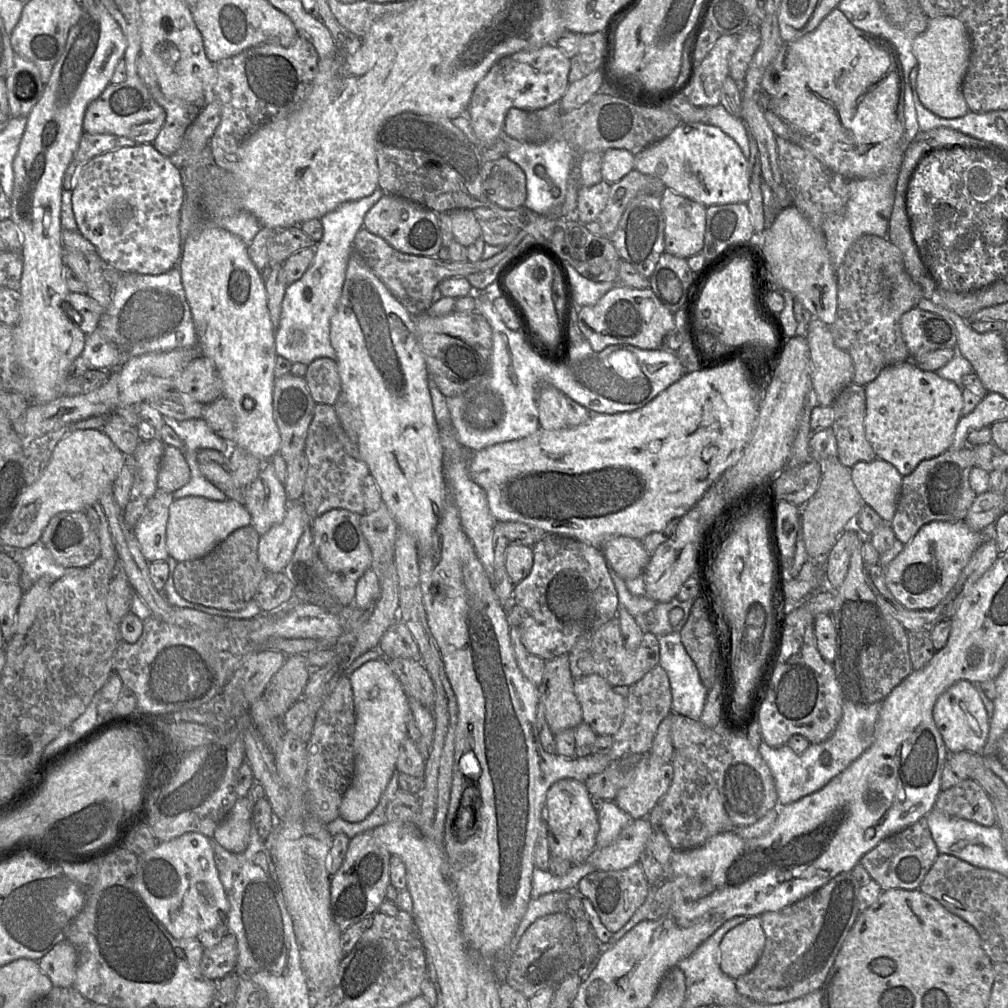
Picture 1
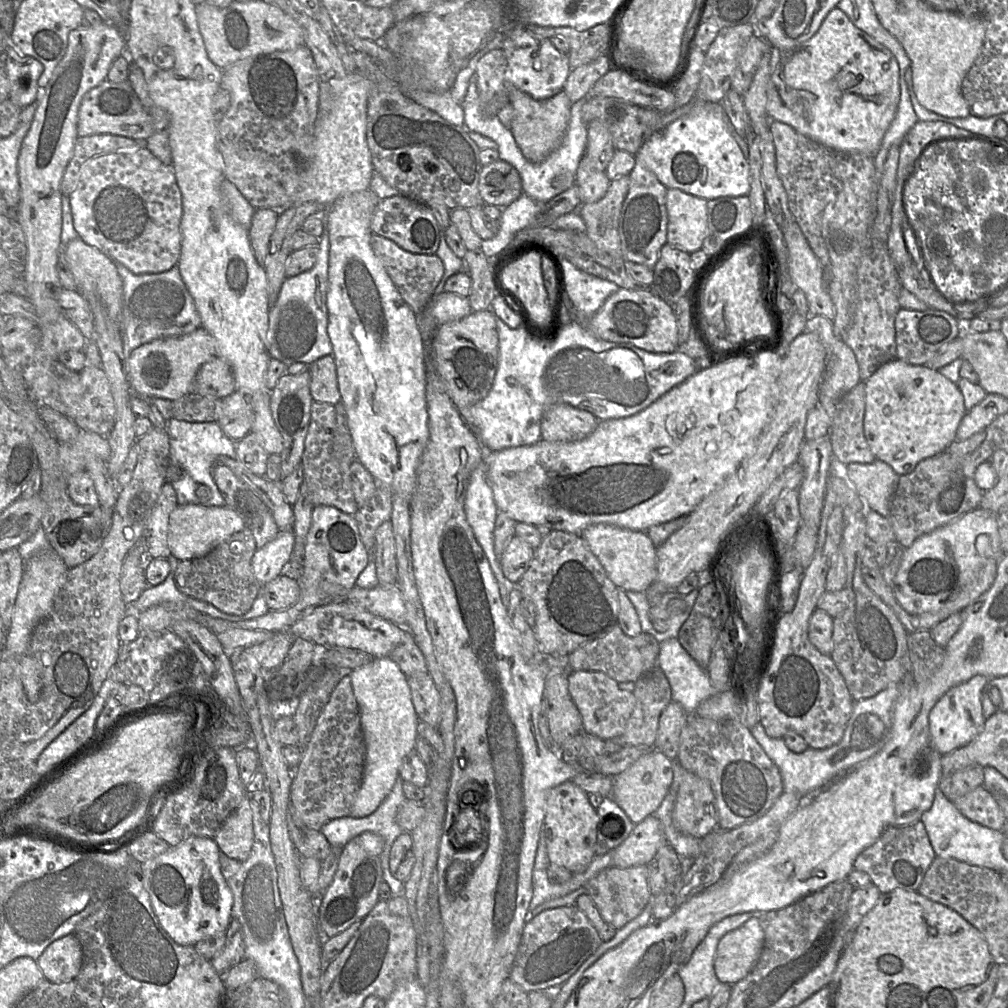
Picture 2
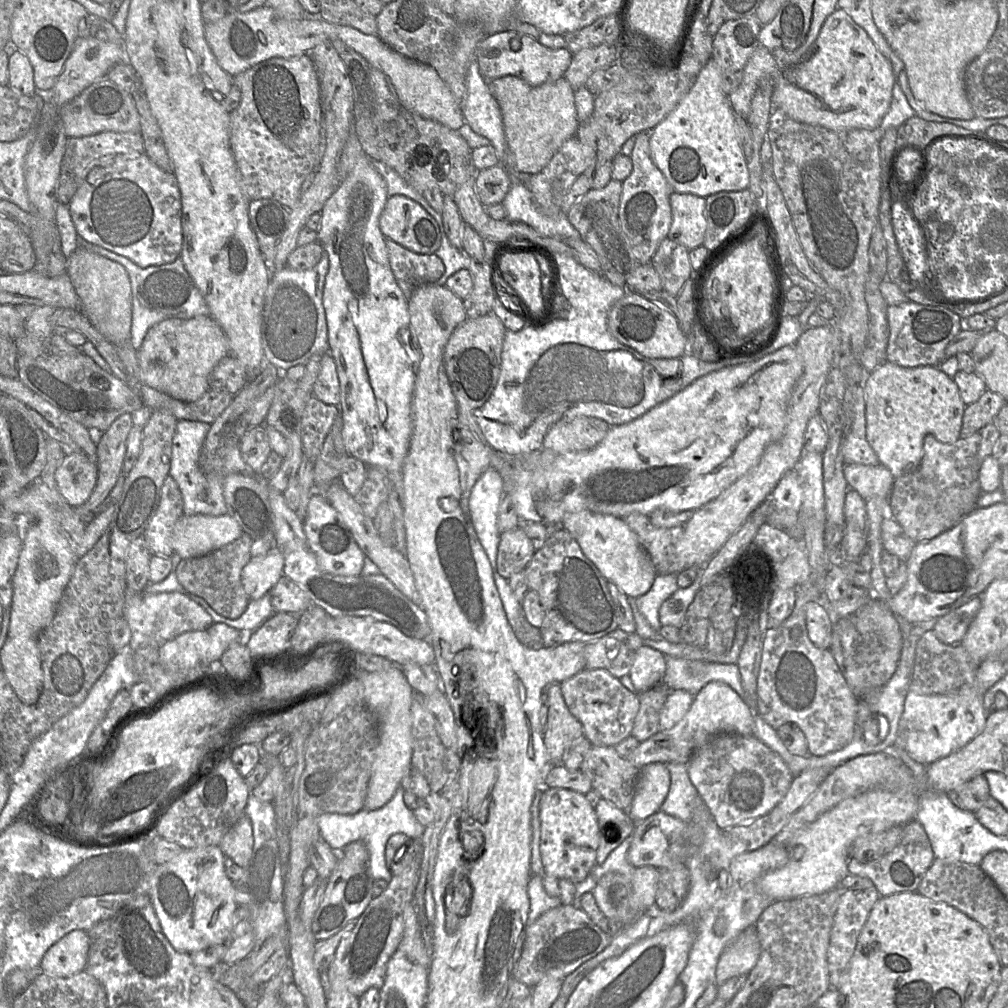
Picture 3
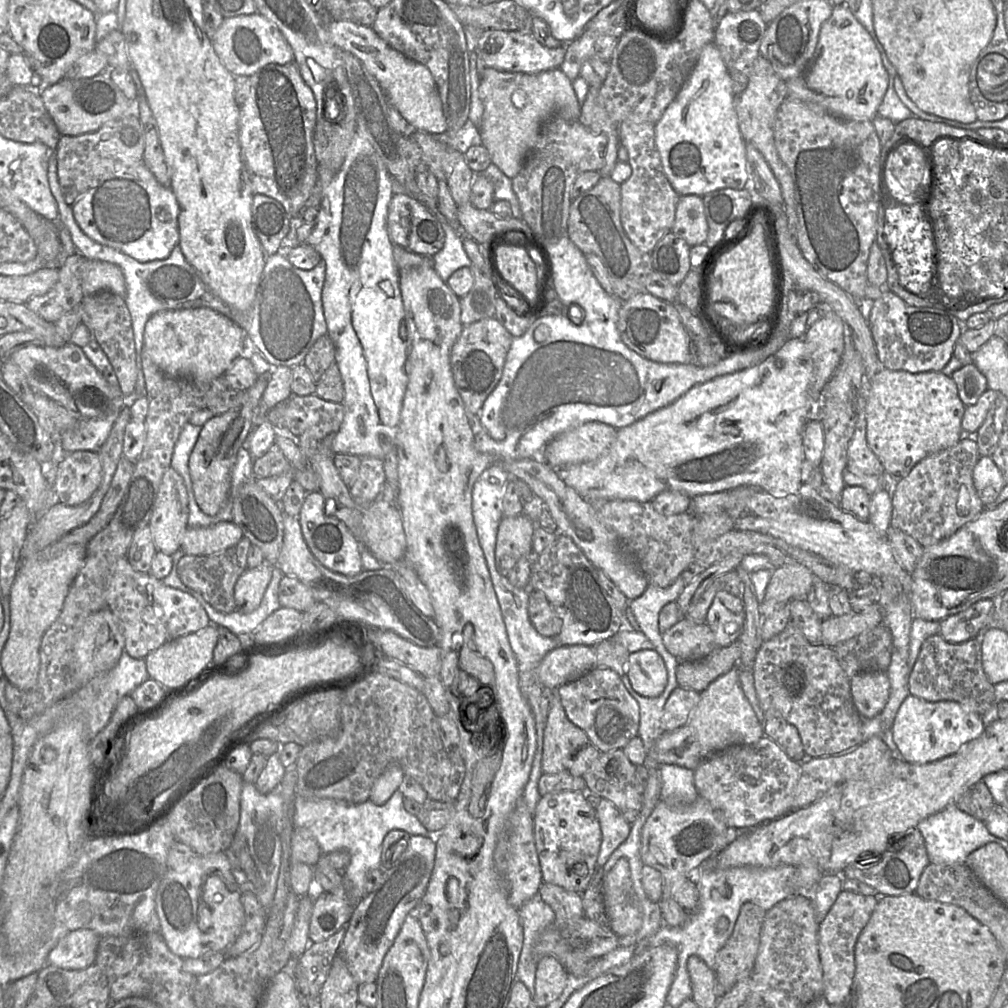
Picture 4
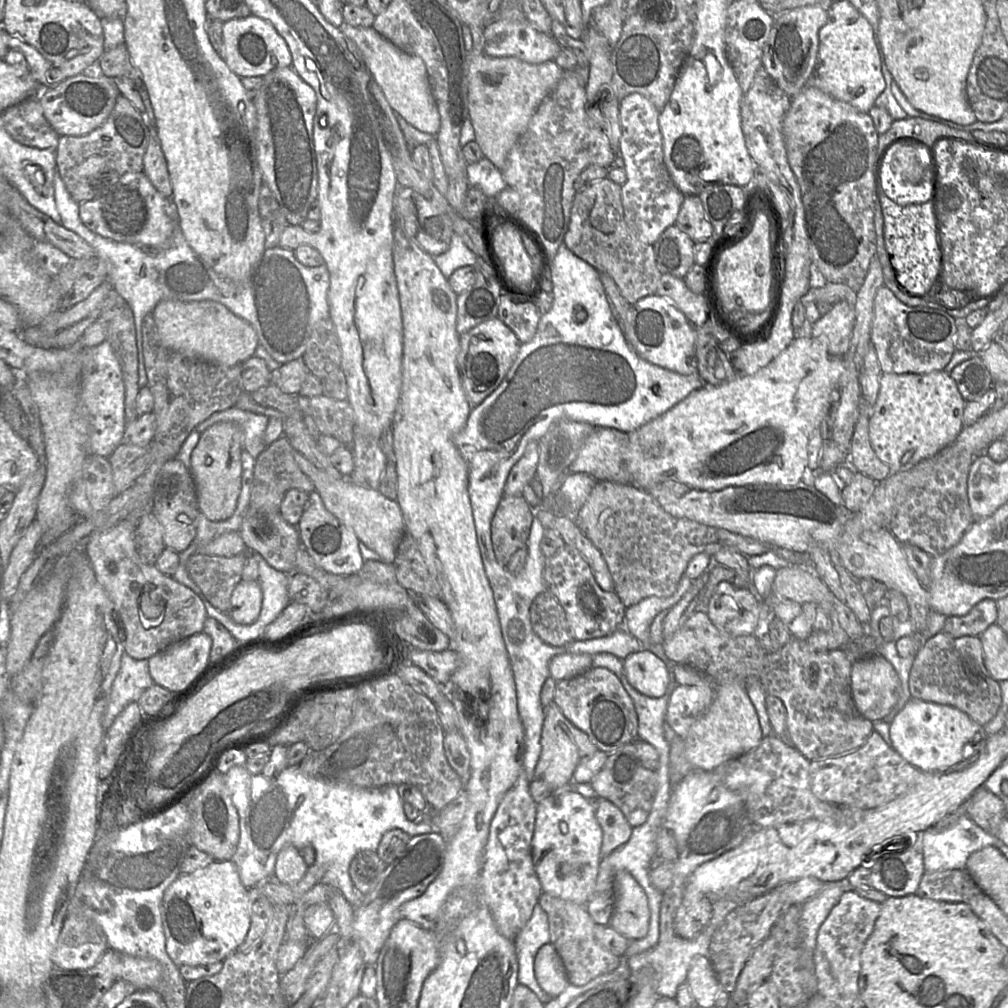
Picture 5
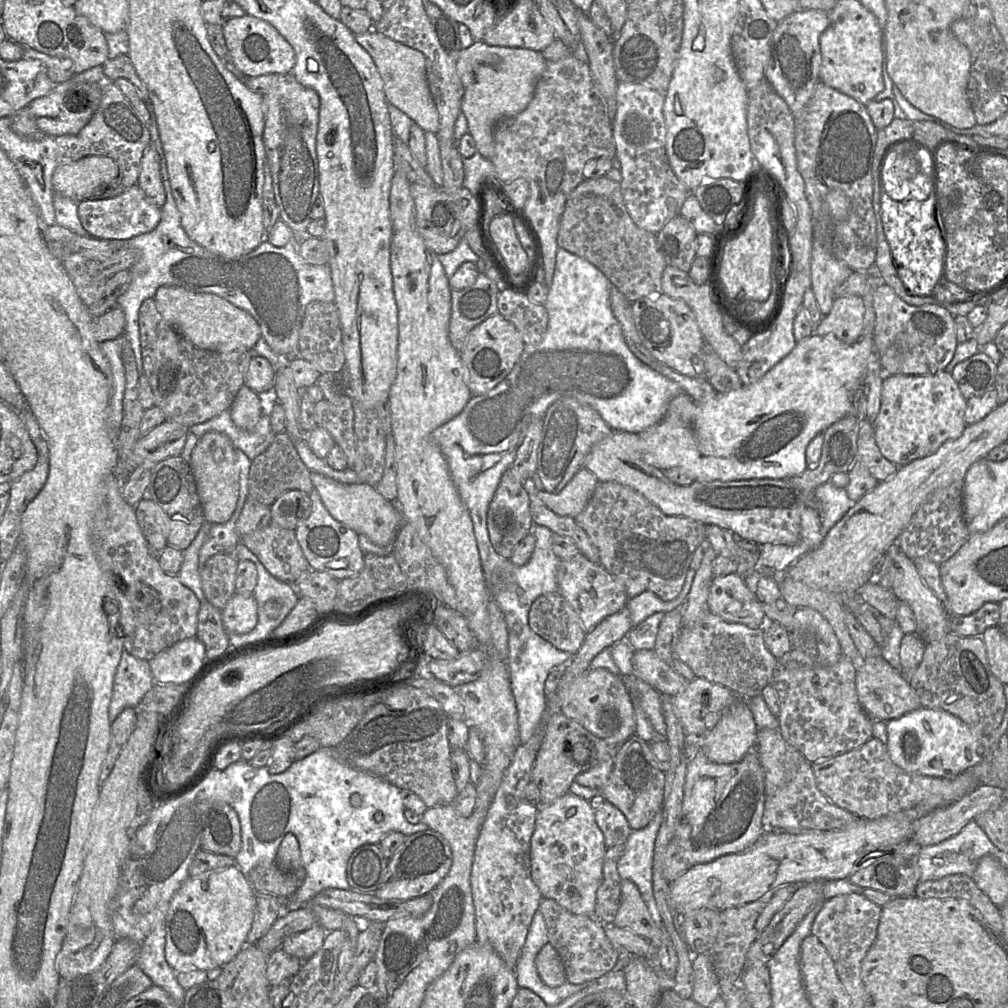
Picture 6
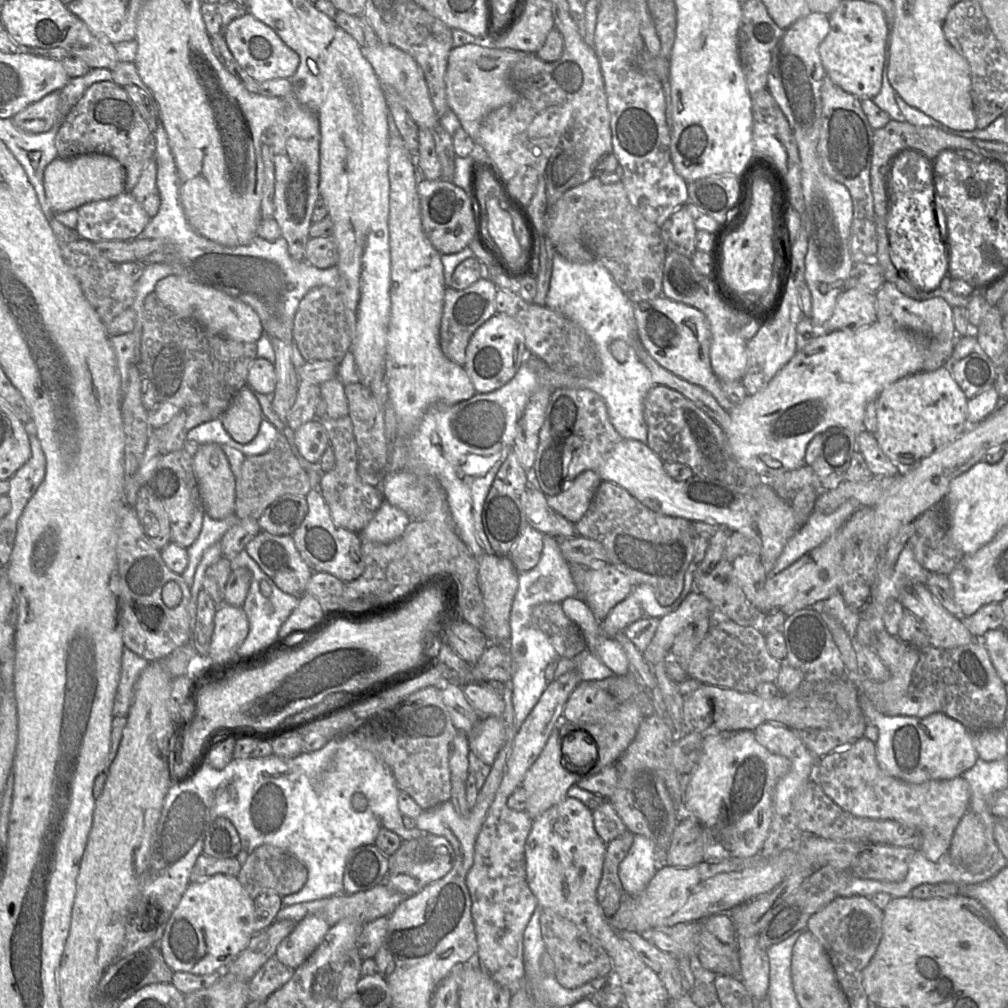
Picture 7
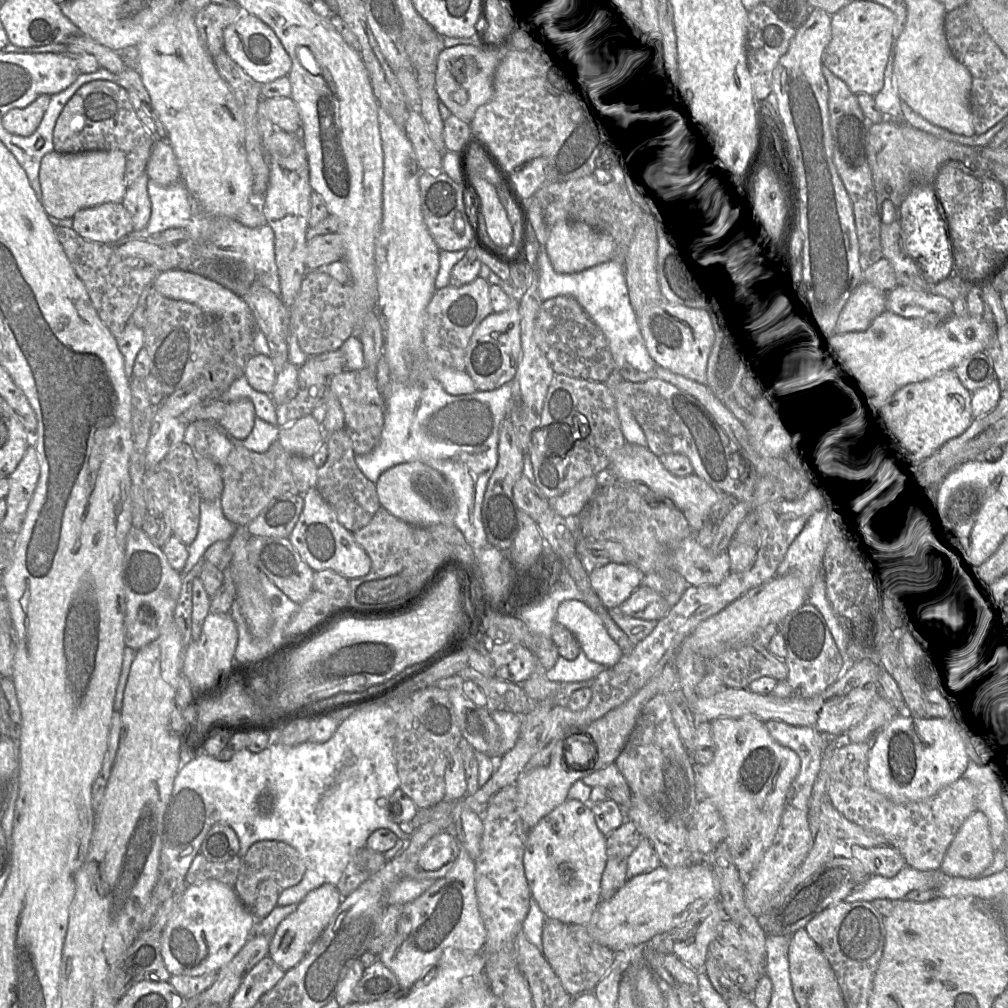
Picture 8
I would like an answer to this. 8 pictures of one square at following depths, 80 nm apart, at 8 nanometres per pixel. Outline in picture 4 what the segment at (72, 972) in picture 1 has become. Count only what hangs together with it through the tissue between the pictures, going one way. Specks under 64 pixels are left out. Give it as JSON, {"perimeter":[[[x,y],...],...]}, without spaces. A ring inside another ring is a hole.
{"perimeter":[[[76,929],[62,937],[49,952],[46,965],[80,970],[95,963],[101,936],[90,929]]]}

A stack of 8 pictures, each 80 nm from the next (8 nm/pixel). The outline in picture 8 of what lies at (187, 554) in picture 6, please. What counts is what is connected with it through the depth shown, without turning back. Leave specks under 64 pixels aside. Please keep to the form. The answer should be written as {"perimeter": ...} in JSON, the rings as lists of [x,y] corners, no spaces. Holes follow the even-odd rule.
{"perimeter":[[[202,499],[198,534],[194,542],[188,546],[189,557],[181,575],[186,575],[201,562],[211,545],[221,540],[229,540],[236,527],[238,526],[226,518],[220,500]]]}

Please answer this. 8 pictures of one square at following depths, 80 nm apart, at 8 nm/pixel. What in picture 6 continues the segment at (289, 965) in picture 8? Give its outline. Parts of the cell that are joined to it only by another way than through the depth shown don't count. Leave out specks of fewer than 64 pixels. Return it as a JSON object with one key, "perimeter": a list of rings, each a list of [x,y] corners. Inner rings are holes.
{"perimeter":[[[316,925],[308,930],[288,936],[279,949],[296,957],[301,962],[311,958],[322,946],[327,930],[321,925]]]}

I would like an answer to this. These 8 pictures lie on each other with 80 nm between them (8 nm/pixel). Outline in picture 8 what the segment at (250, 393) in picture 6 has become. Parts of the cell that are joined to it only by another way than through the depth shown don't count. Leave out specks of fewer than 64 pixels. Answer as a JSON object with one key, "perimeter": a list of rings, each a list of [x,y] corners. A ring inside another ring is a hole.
{"perimeter":[[[241,398],[227,403],[219,425],[237,440],[244,440],[251,433],[255,419],[253,402],[249,398]]]}

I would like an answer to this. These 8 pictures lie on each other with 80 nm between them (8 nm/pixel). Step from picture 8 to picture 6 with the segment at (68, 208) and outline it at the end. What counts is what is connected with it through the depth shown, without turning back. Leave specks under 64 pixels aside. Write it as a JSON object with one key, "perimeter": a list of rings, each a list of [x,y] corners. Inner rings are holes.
{"perimeter":[[[91,155],[70,164],[58,165],[52,176],[54,194],[60,194],[76,202],[97,197],[105,188],[112,186],[119,175],[115,161],[106,156]]]}

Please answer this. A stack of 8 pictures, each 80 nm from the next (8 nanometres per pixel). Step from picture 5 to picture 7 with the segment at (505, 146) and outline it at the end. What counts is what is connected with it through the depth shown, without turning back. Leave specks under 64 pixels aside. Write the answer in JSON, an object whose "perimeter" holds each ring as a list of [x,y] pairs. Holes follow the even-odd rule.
{"perimeter":[[[489,42],[469,43],[451,49],[445,73],[447,103],[458,117],[461,127],[475,141],[475,145],[484,118],[491,111],[518,100],[518,93],[510,84],[509,73],[524,53],[494,48]]]}

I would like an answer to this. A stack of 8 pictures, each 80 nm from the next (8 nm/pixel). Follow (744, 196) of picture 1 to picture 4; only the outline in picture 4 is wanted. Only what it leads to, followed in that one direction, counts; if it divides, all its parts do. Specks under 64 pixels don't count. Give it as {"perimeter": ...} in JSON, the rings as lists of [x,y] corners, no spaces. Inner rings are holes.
{"perimeter":[[[714,42],[703,47],[687,80],[655,124],[655,144],[663,171],[679,195],[705,196],[724,188],[749,189],[751,182],[748,174],[745,140],[738,124],[736,95],[733,91],[732,79]]]}

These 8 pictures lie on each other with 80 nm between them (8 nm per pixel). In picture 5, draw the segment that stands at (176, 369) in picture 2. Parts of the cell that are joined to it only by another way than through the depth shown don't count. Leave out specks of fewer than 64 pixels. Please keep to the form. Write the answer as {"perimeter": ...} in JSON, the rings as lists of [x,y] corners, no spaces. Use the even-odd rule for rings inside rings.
{"perimeter":[[[162,300],[152,316],[162,346],[189,359],[234,366],[253,356],[258,345],[256,332],[248,322],[212,300]]]}

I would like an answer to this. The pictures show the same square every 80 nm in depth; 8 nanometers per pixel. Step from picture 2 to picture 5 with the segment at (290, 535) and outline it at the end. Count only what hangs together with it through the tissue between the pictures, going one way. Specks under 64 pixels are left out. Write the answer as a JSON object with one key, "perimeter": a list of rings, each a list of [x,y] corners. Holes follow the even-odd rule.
{"perimeter":[[[241,580],[232,593],[228,614],[237,624],[253,624],[260,615],[262,602],[263,592],[259,581]]]}

